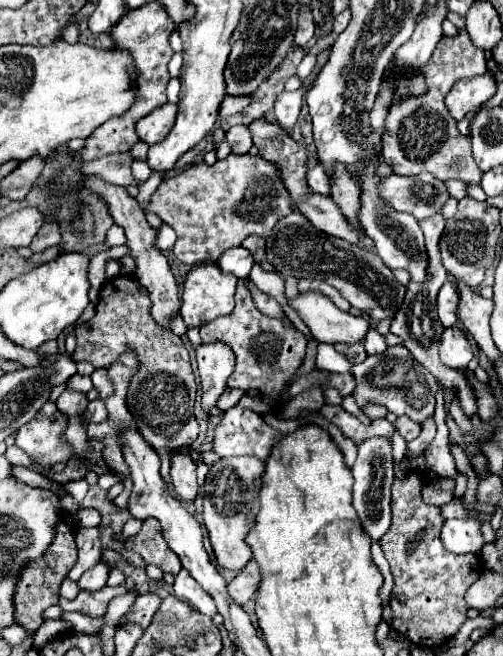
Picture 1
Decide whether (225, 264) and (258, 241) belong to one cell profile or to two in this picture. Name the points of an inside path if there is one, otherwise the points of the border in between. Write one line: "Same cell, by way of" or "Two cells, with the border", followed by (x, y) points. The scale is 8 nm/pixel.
Two cells, with the border (242, 245), (244, 248), (247, 248), (252, 253), (255, 263)

